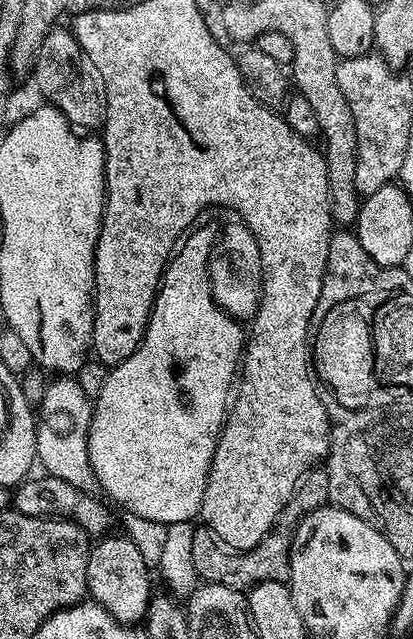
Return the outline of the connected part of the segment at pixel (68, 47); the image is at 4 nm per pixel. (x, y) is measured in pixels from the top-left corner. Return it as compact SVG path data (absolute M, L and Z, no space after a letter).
M52 28L41 40L39 50L35 53L35 68L33 79L35 86L44 94L46 101L57 107L67 117L72 127L83 132L95 132L103 125L103 88L99 74L93 64L87 59L87 53L77 44L70 29Z

